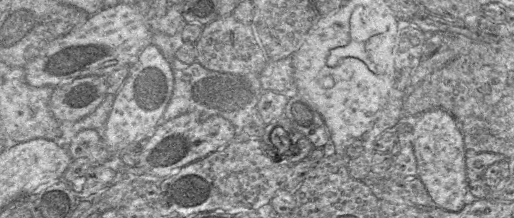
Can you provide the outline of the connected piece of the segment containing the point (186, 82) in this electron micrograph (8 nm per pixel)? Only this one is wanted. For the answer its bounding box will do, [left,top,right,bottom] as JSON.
[151,32,264,130]

